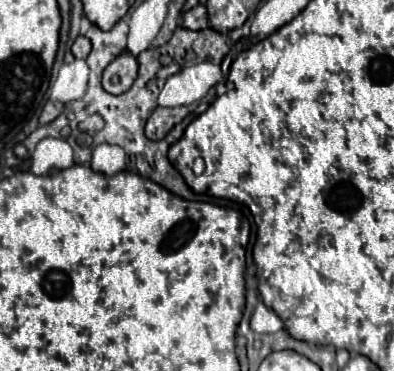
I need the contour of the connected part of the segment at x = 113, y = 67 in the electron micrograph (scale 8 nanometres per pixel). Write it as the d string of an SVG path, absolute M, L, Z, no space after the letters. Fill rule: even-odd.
M123 52L121 56L117 56L103 72L103 88L109 94L123 94L127 92L135 78L137 78L137 70L139 70L139 62L137 56L133 56L131 52Z

